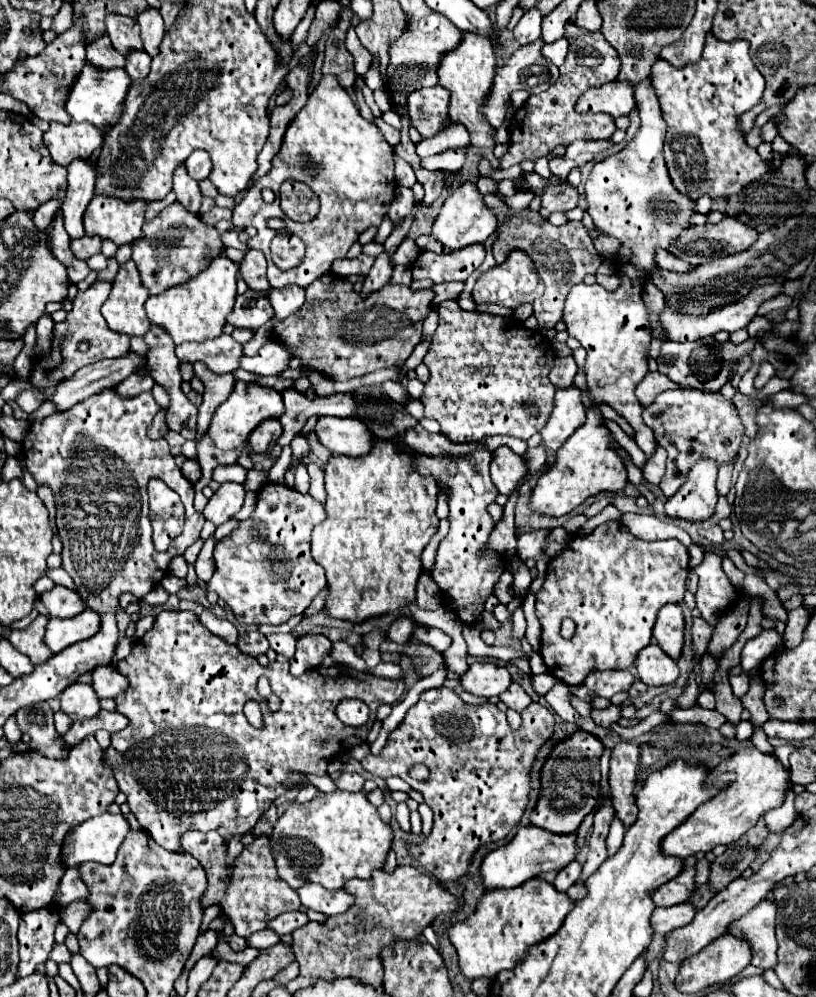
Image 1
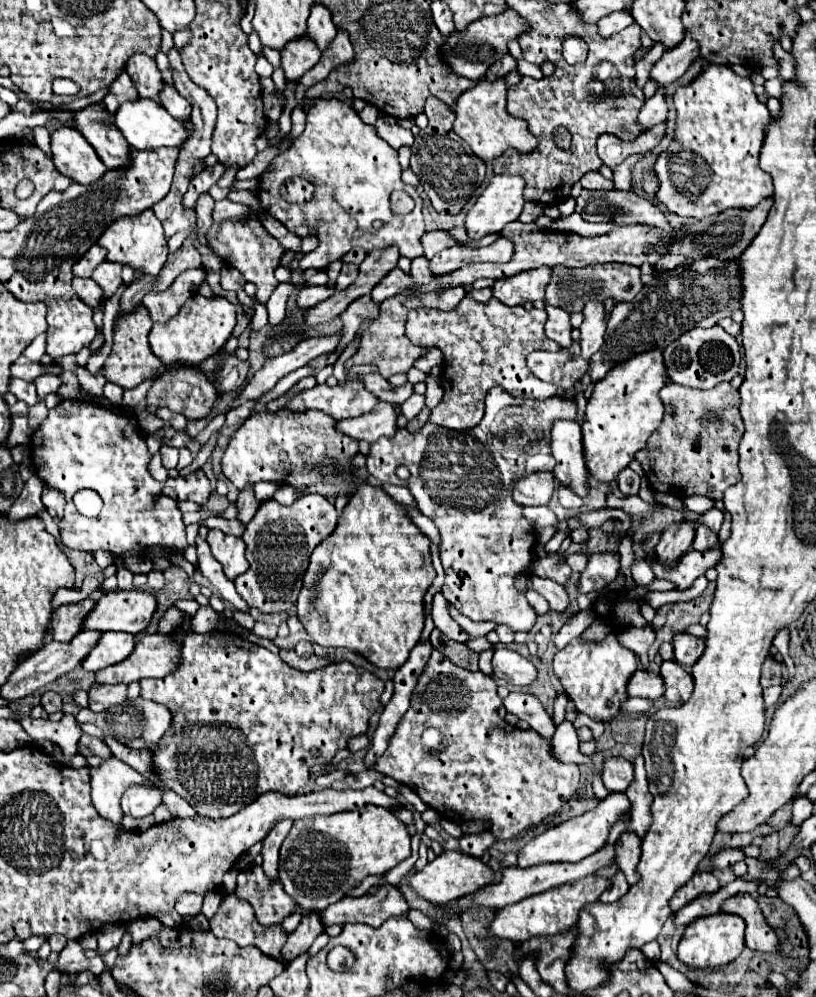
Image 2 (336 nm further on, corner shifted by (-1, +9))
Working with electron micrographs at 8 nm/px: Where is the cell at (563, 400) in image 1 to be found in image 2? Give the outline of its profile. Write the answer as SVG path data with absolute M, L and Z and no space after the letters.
M555 422L551 436L551 450L557 460L553 470L555 478L571 488L577 496L589 492L589 470L585 470L585 454L581 446L581 426L577 422Z

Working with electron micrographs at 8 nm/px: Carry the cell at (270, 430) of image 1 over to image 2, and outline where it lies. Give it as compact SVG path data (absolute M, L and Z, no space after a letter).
M251 486L245 488L245 490L241 492L239 500L237 500L237 520L247 526L247 522L249 522L249 520L253 518L253 514L257 512L257 506L259 506L259 502L257 502L255 496L253 496L253 488L251 488Z

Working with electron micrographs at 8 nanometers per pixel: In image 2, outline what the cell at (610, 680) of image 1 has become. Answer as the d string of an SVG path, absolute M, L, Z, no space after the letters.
M637 670L633 674L633 678L627 684L627 692L629 696L639 696L639 698L649 698L649 700L657 700L663 696L663 678L659 672L651 672L651 670Z

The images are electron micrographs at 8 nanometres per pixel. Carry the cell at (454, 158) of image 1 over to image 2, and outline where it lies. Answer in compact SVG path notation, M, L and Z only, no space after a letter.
M383 114L377 116L375 130L377 130L379 138L383 138L383 140L385 140L391 148L395 148L395 150L399 150L401 146L411 146L415 140L413 134L411 134L409 130L401 128L399 124L389 124L389 122L385 120Z

